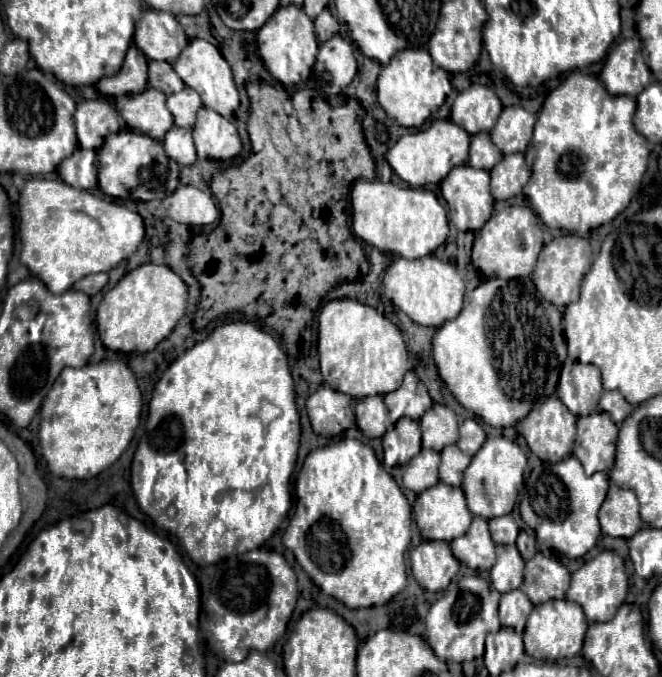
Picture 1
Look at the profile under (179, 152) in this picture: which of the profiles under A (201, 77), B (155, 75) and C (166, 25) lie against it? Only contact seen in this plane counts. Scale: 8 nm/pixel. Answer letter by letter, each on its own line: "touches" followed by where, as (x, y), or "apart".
A: apart
B: apart
C: apart

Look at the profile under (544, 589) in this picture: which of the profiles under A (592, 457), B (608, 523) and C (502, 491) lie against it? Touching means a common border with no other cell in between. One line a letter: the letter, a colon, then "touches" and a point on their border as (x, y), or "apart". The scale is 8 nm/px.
A: apart
B: apart
C: apart

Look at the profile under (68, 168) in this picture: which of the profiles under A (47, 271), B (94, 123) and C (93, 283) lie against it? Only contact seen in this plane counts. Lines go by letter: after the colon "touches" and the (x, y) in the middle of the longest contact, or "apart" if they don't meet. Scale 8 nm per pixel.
A: touches (70, 185)
B: touches (86, 147)
C: apart

